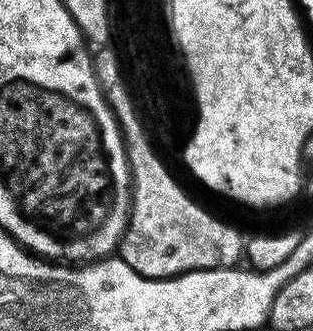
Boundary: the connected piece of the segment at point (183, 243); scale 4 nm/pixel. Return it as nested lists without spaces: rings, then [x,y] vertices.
[[[143,138],[137,142],[125,142],[125,153],[129,159],[129,172],[133,175],[133,207],[129,210],[129,225],[125,227],[125,236],[119,245],[119,259],[127,262],[131,270],[149,280],[169,280],[172,276],[181,276],[184,272],[211,270],[212,268],[232,268],[242,259],[238,253],[240,241],[237,233],[225,225],[210,220],[200,209],[193,207],[189,200],[177,191],[176,184],[165,175],[156,157],[149,152]]]

